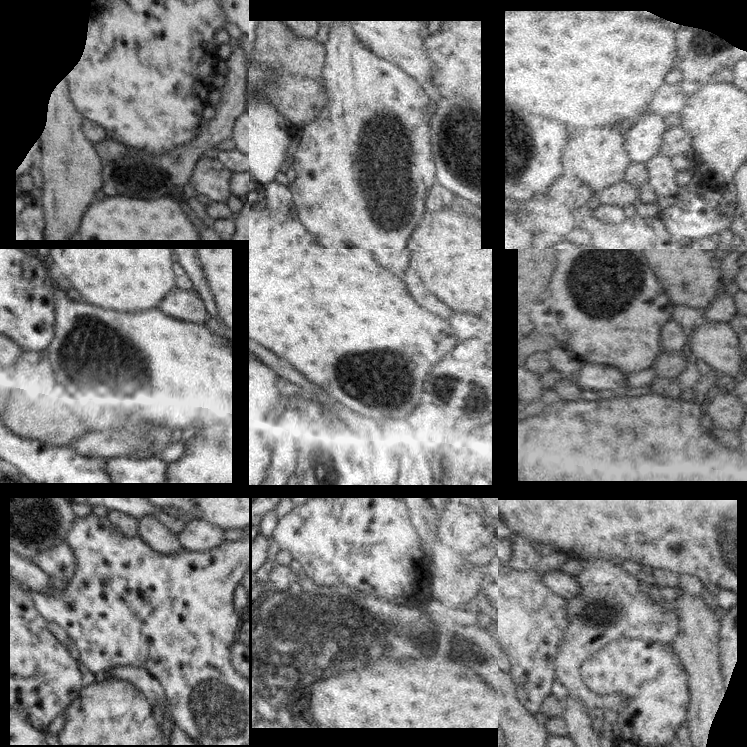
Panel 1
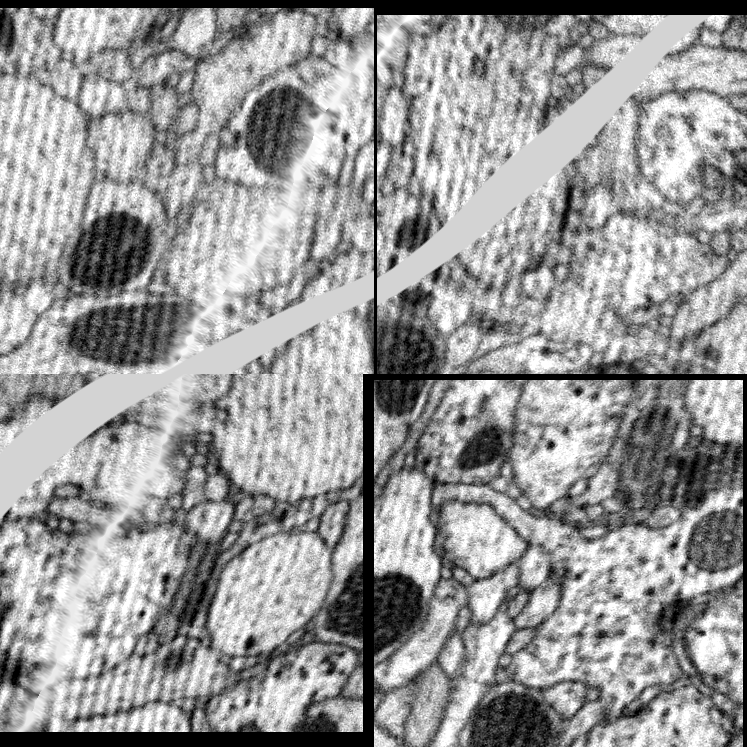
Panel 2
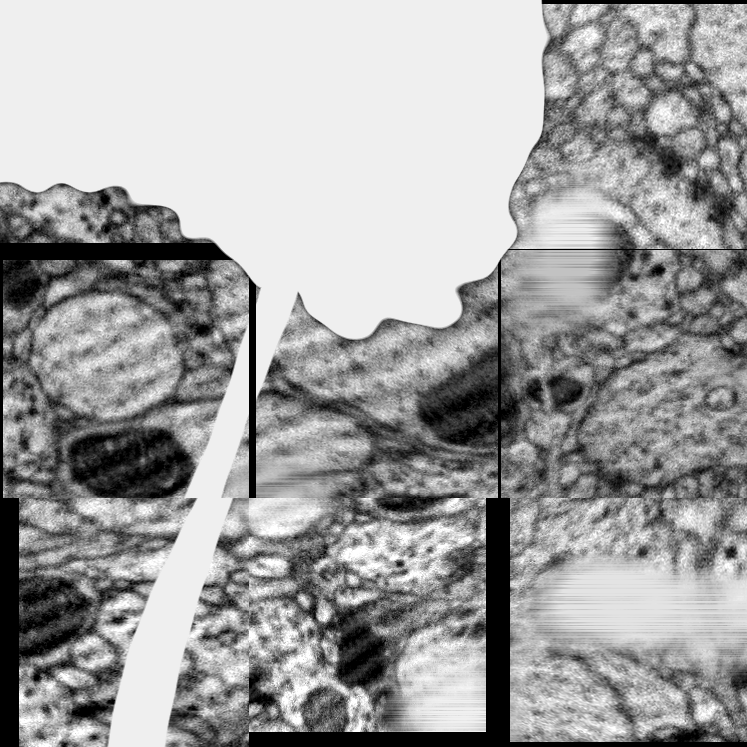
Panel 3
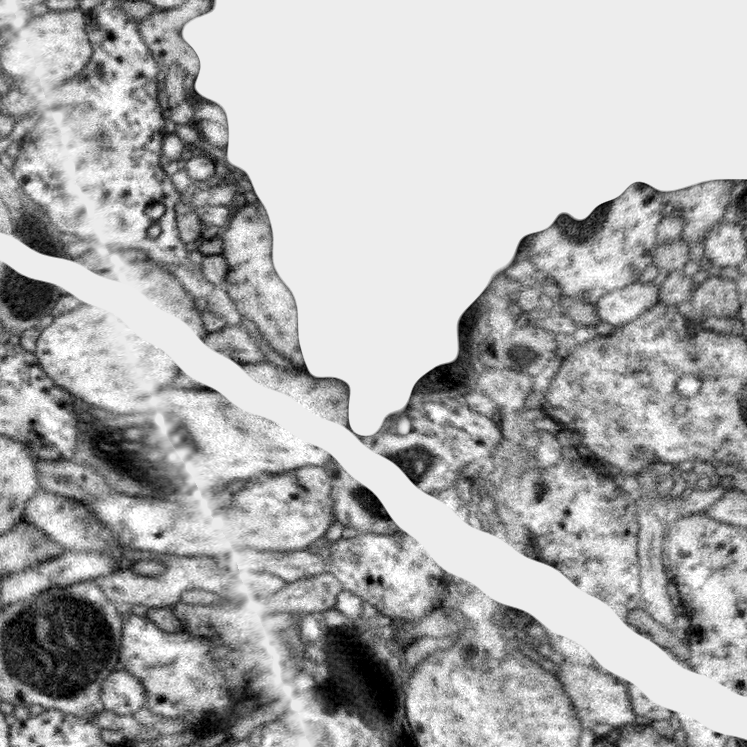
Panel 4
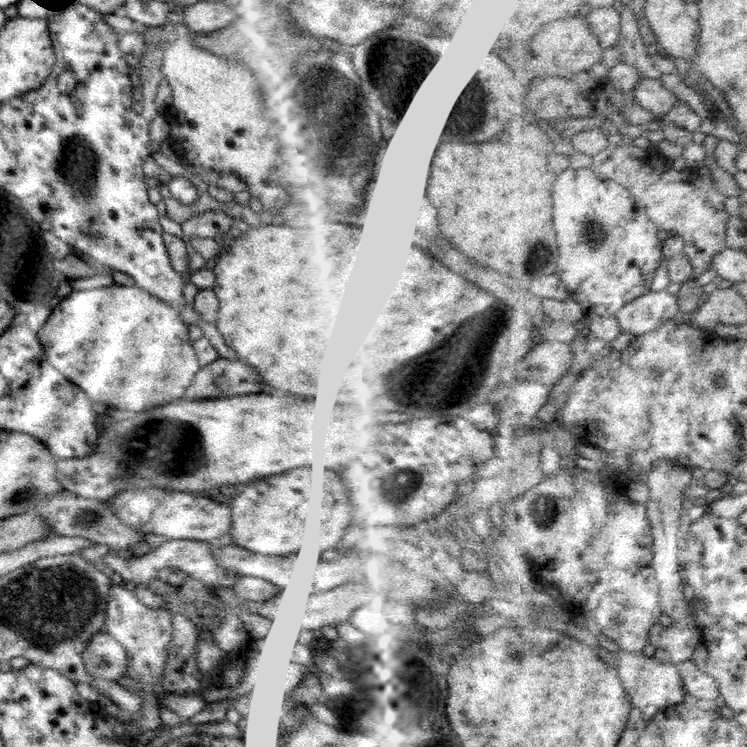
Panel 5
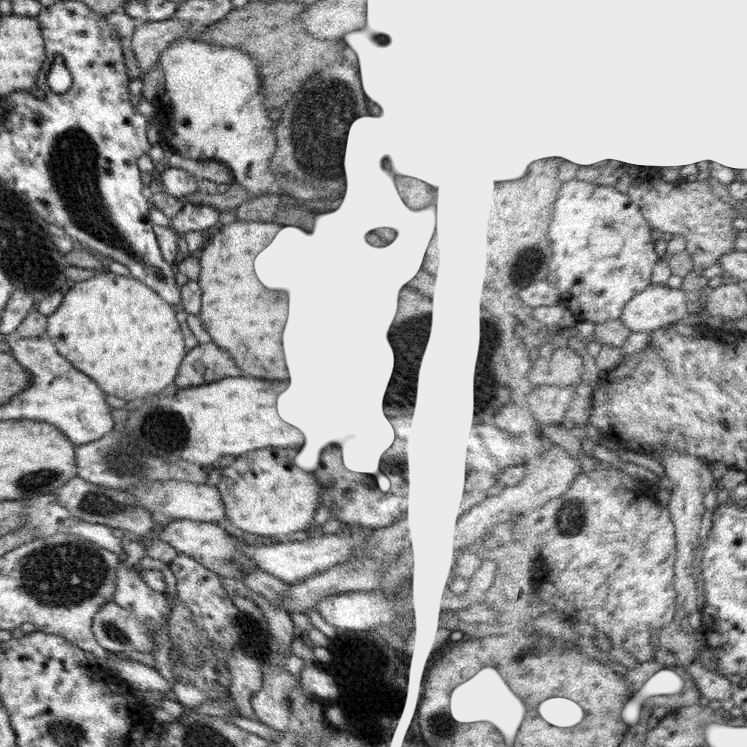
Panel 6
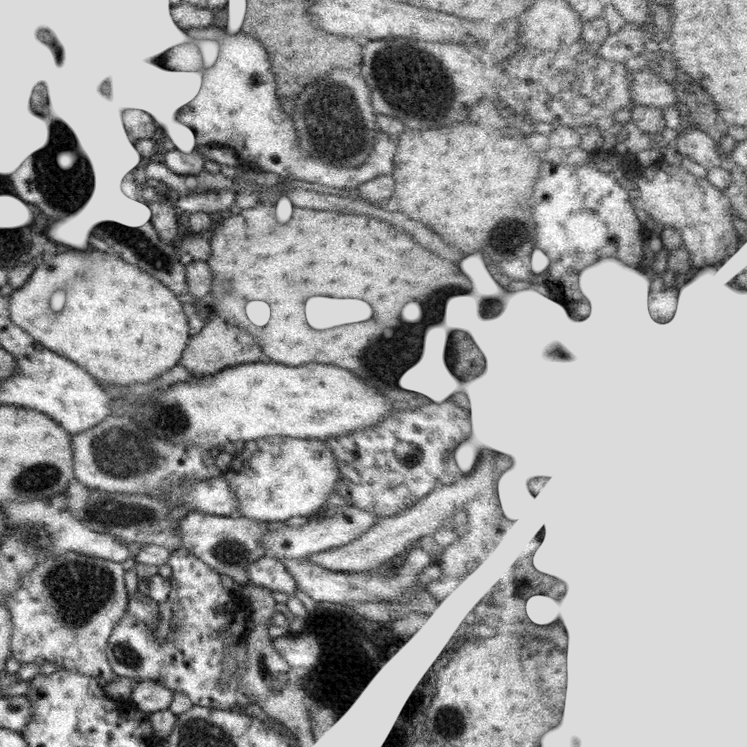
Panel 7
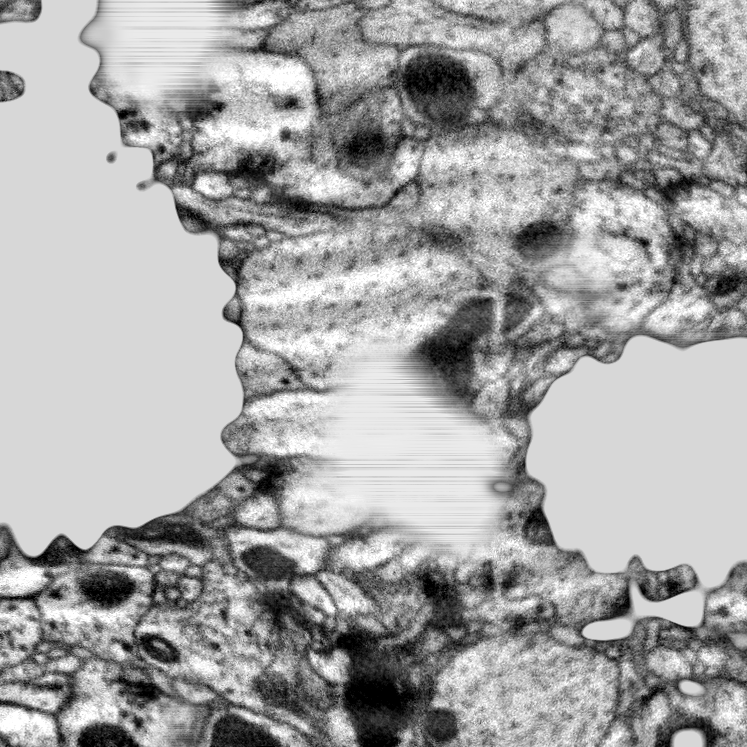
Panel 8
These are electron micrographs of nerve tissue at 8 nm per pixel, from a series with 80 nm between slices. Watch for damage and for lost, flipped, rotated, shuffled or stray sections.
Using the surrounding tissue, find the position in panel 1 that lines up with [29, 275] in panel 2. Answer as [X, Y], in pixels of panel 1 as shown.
[451, 63]

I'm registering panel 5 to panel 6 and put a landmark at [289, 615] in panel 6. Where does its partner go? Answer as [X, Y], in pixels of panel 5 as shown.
[312, 626]

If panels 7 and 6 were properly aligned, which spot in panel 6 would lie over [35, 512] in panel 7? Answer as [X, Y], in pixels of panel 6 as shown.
[36, 505]

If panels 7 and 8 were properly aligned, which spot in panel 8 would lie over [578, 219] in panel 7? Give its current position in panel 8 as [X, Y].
[607, 232]

